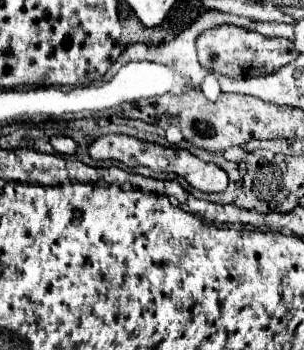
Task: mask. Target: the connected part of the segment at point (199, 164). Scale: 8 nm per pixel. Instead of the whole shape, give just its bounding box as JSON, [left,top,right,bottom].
[89,134,229,192]

